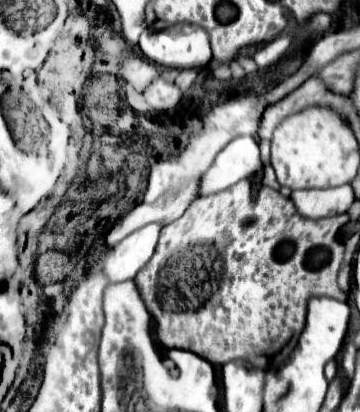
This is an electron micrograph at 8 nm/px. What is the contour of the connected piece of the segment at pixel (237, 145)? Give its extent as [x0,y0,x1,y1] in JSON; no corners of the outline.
[199,136,263,196]

